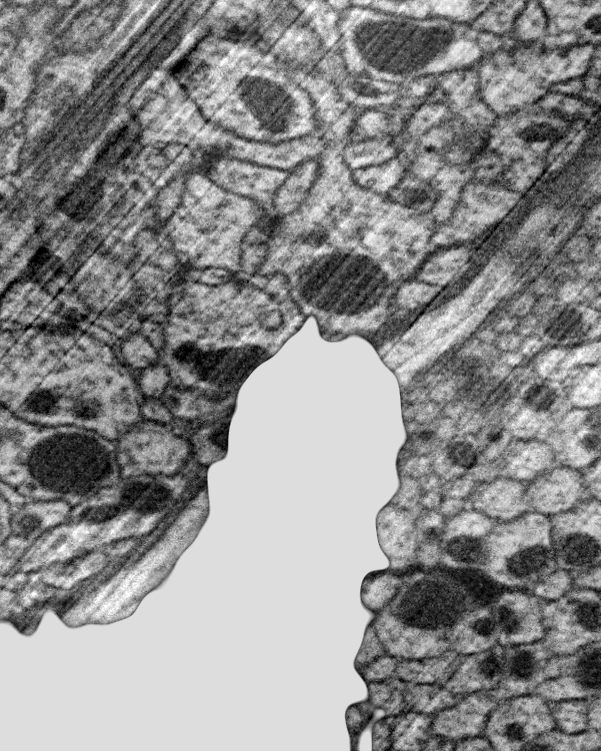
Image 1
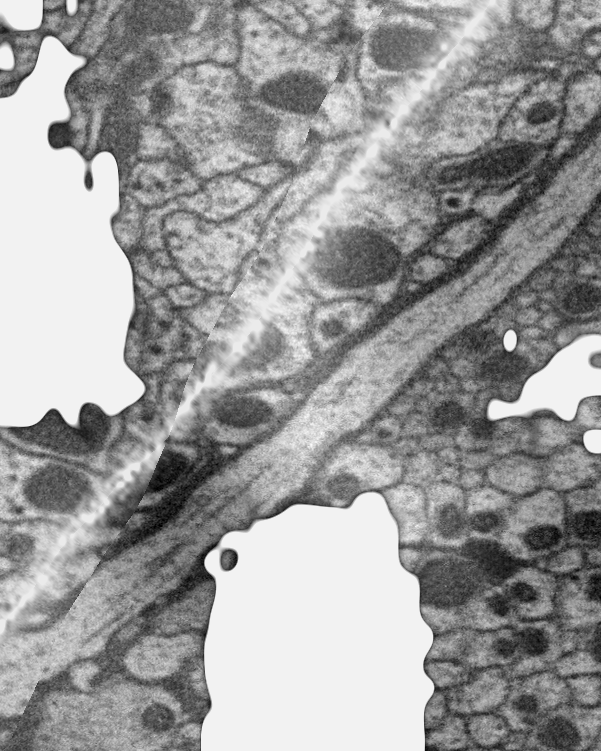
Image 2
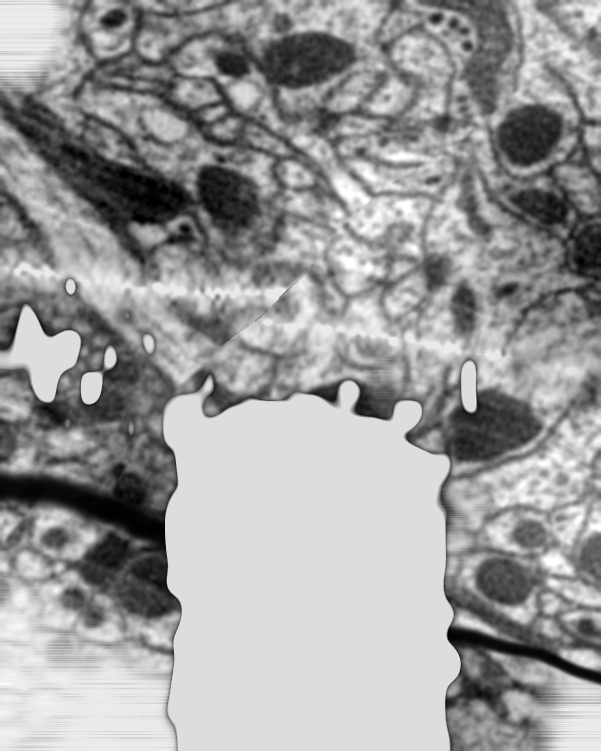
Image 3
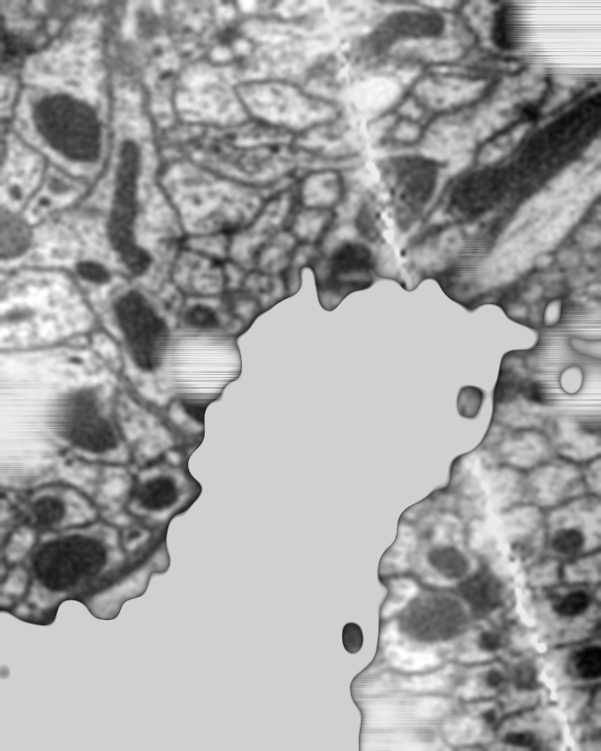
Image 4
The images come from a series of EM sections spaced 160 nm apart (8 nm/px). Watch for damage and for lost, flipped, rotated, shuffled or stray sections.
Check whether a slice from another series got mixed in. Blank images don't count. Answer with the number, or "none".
none

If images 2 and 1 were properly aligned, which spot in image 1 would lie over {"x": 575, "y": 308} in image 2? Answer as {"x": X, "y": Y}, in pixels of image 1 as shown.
{"x": 560, "y": 332}

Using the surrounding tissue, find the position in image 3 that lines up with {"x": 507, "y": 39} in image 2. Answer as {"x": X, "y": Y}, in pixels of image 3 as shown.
{"x": 132, "y": 60}

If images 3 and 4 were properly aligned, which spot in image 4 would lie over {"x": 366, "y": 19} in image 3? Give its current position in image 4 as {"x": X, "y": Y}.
{"x": 263, "y": 34}

